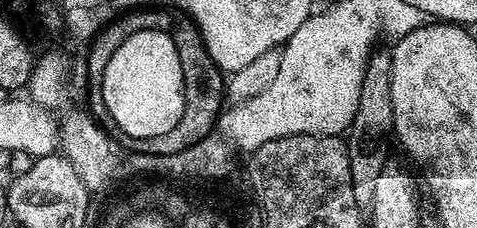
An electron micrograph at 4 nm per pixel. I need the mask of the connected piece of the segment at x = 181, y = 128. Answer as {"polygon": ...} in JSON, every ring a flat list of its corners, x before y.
{"polygon":[[184,16,178,22,179,19,173,26,173,37,179,59,183,65,187,96,187,103,181,112,181,120,177,120,177,124,173,124,173,128,169,128,169,132,165,136,157,136,156,138,134,138,125,132,121,132,118,128,112,129,110,131,112,140,126,152,169,156,173,152,185,152,185,148,193,148,193,144,197,144,209,137,210,134,216,133,220,115,225,110,224,71,220,70,219,65,209,56,205,40,194,21,190,17]]}

